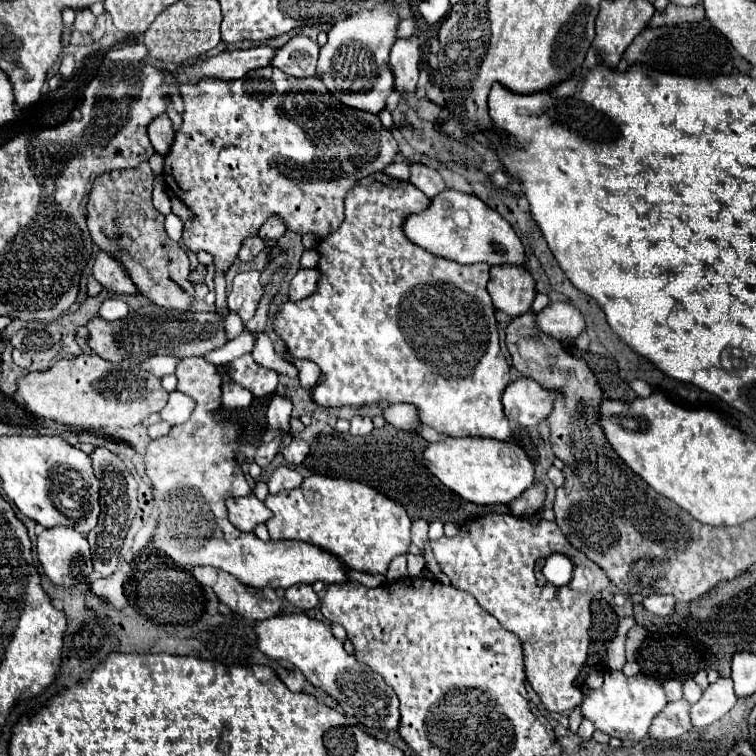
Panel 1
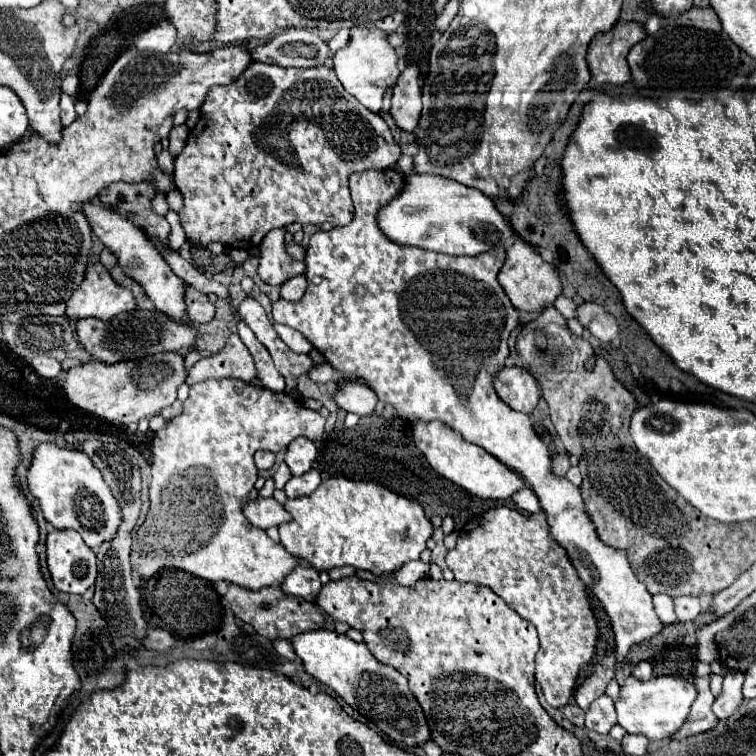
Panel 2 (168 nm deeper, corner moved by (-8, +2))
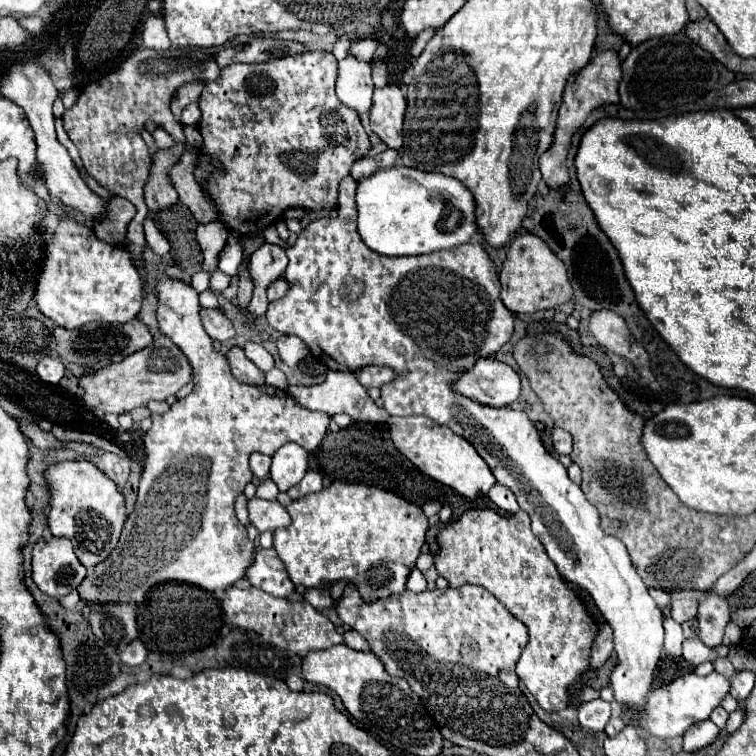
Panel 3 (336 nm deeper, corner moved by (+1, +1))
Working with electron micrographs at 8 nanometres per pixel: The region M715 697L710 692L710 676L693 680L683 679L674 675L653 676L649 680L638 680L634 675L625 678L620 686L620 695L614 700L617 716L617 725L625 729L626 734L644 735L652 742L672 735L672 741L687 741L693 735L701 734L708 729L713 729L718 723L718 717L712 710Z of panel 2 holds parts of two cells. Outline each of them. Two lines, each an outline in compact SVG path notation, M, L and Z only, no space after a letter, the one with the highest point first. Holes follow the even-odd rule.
M634 675L625 678L620 686L620 695L614 700L617 725L625 729L626 734L644 735L652 742L670 737L681 728L688 719L697 690L693 680L674 675L653 676L649 680L638 680Z
M710 676L695 679L697 698L690 709L688 719L680 729L672 733L672 741L687 741L693 735L713 729L718 723L718 717L712 710L715 697L710 692Z

